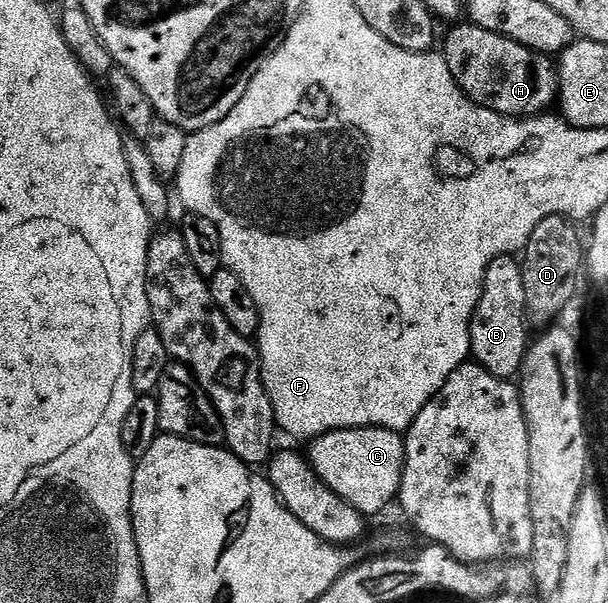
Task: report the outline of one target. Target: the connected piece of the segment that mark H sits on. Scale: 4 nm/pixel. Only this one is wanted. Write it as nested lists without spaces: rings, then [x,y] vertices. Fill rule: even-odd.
[[[458,23],[446,37],[444,56],[448,63],[448,71],[456,79],[461,89],[478,104],[488,107],[503,117],[525,119],[545,114],[549,105],[553,106],[558,99],[558,71],[555,62],[545,53],[524,47],[504,35],[496,35],[484,27],[473,23]]]

